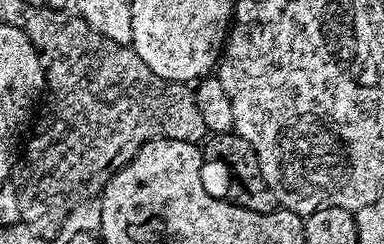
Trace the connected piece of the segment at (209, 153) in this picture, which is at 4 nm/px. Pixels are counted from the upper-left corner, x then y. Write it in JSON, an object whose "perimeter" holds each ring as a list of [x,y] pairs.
{"perimeter":[[[208,133],[202,143],[203,163],[201,164],[201,184],[205,184],[205,192],[214,198],[224,198],[234,206],[245,208],[249,212],[268,214],[280,209],[277,196],[273,196],[273,188],[261,176],[261,164],[257,160],[257,152],[253,152],[253,144],[237,133]]]}

